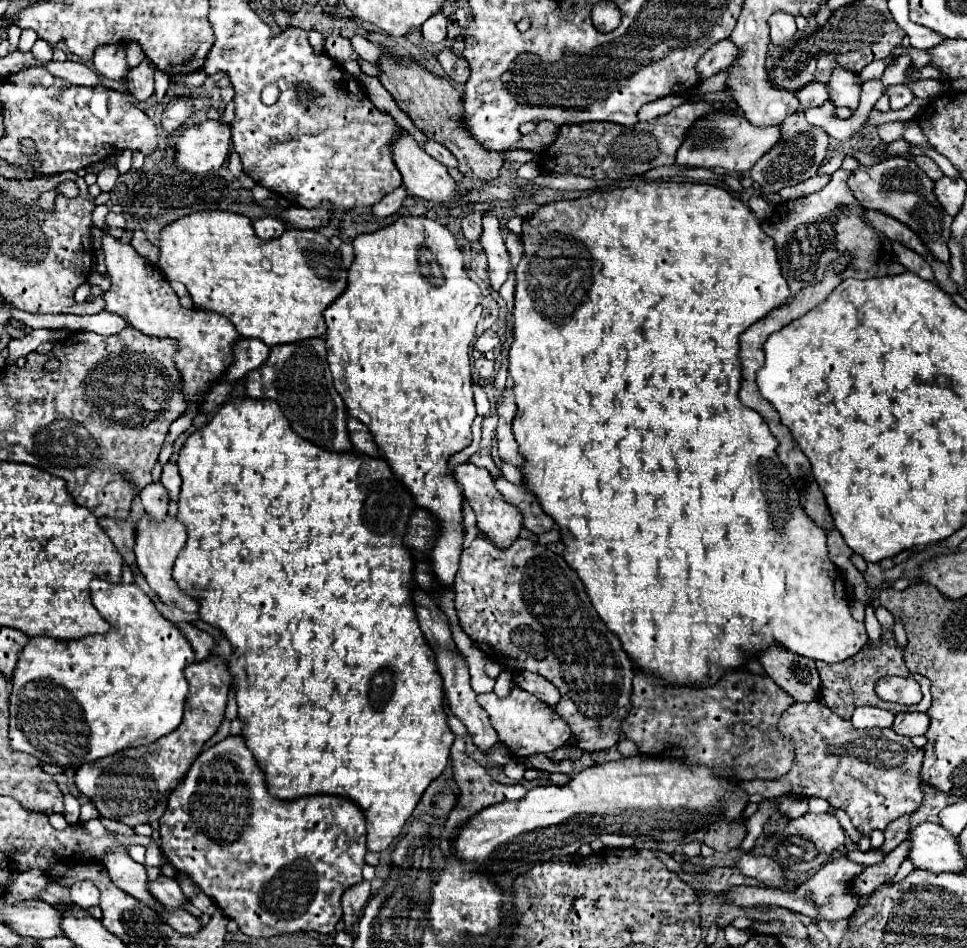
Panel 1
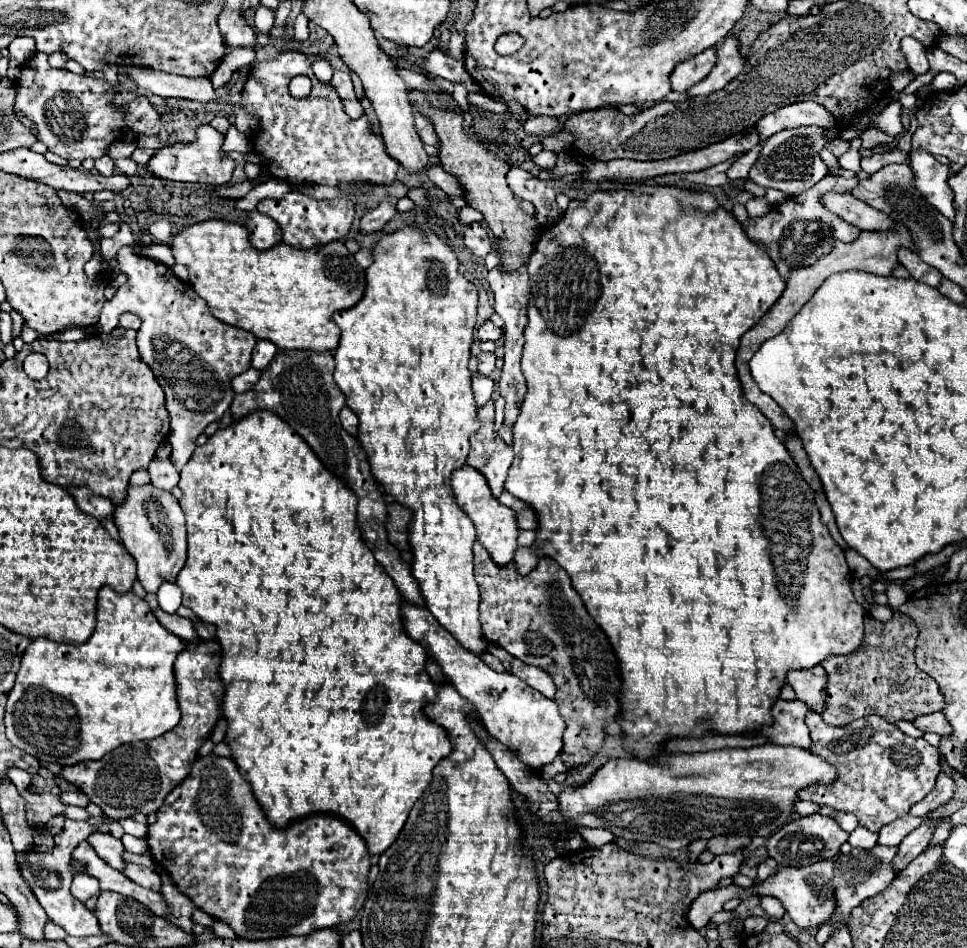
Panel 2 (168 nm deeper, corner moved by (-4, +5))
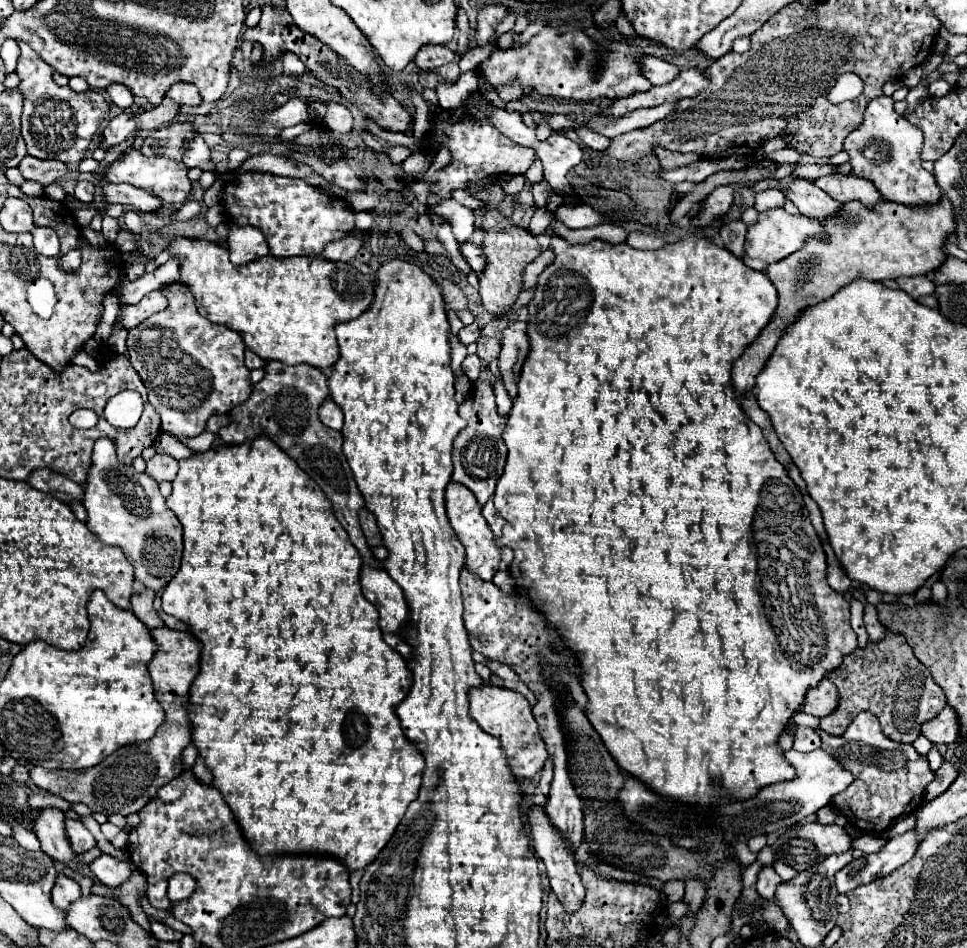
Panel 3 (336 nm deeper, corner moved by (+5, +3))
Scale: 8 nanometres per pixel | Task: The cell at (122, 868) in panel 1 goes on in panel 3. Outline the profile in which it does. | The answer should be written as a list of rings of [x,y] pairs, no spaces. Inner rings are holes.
[[[66,819],[66,833],[70,837],[70,843],[74,845],[74,851],[78,855],[84,855],[86,851],[96,847],[96,841],[92,837],[92,833],[82,825],[82,821],[74,821],[74,819]]]

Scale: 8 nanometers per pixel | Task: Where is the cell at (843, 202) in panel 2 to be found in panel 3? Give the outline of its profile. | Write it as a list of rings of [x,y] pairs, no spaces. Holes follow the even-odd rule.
[[[794,179],[790,185],[784,185],[780,189],[788,191],[788,199],[798,207],[798,211],[806,217],[814,219],[828,219],[836,217],[842,211],[842,205],[828,197],[822,189],[814,187],[812,181],[806,179]]]

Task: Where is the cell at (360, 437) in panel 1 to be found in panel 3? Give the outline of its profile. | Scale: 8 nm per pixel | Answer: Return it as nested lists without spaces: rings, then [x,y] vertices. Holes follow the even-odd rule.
[[[332,399],[324,401],[324,405],[322,405],[322,409],[320,409],[320,417],[322,417],[324,425],[328,425],[330,429],[334,429],[334,431],[340,431],[340,429],[342,429],[344,413],[342,413],[342,409],[340,409]]]

